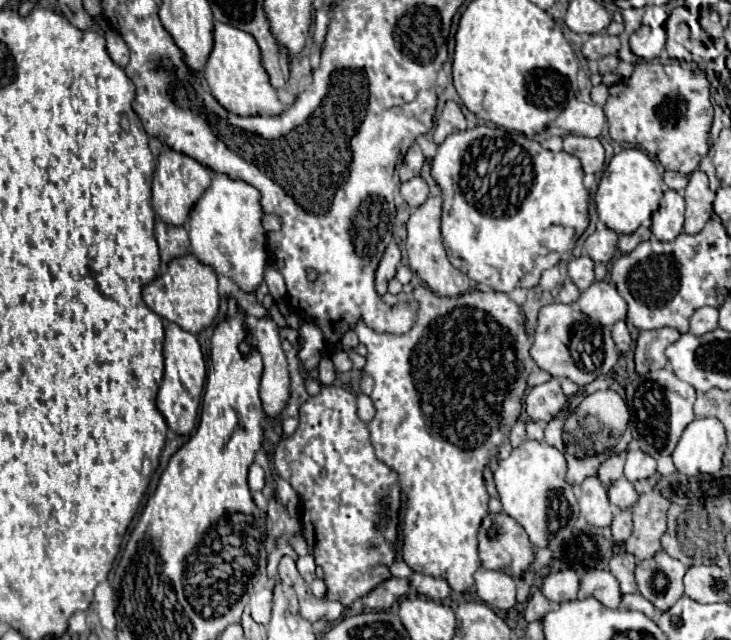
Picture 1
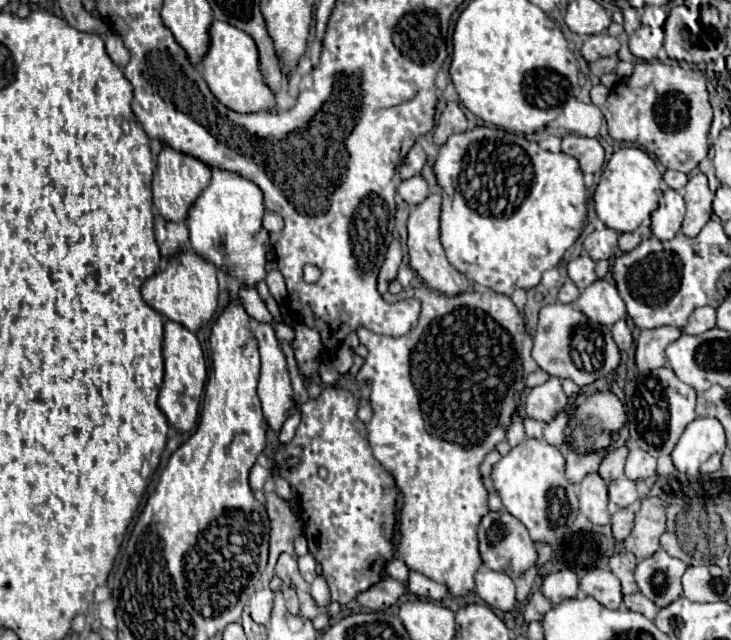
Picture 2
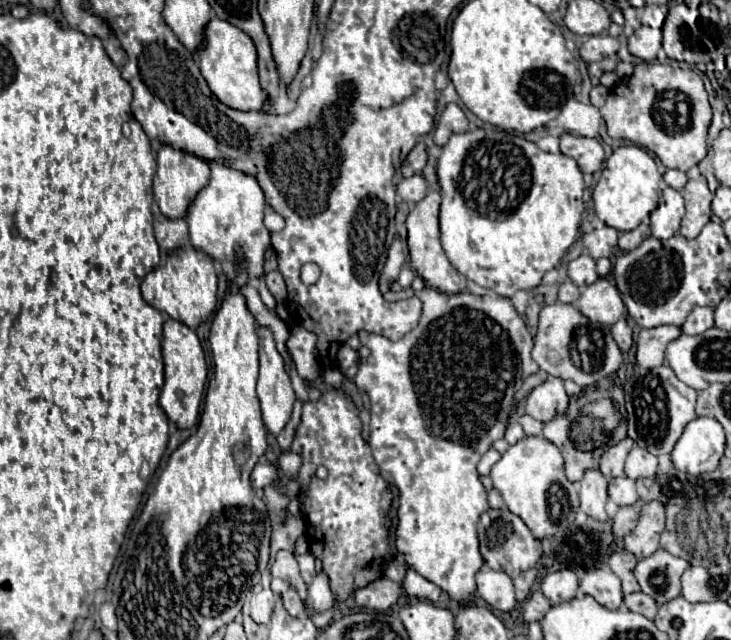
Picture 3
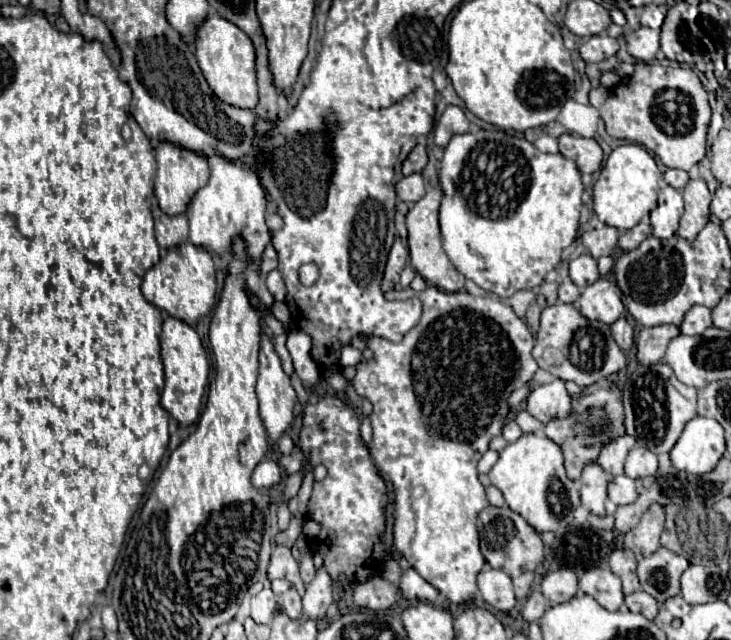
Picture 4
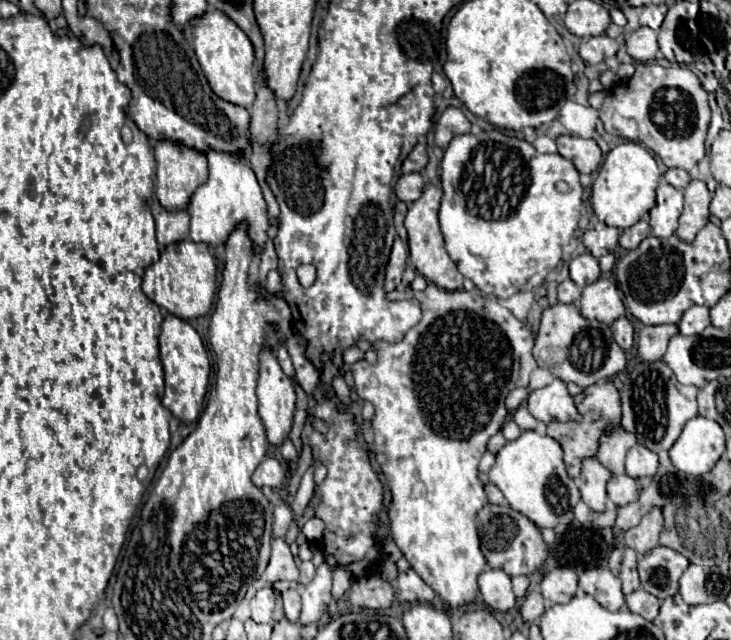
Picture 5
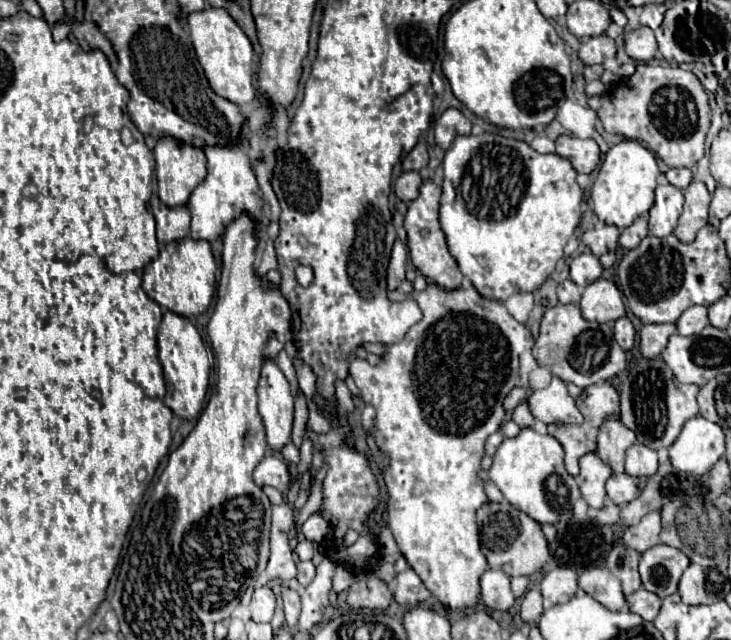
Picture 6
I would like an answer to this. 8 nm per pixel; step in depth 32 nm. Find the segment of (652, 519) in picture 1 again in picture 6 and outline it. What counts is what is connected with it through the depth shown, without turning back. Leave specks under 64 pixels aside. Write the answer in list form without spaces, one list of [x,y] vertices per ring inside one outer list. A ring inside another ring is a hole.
[[[650,512],[638,524],[628,526],[624,530],[622,540],[630,548],[636,548],[638,552],[646,552],[648,548],[658,544],[658,534],[660,534],[660,512]]]

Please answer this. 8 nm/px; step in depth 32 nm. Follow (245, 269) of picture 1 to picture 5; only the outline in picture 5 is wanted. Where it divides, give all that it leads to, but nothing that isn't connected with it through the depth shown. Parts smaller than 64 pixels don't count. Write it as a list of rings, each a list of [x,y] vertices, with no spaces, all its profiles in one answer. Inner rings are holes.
[[[208,150],[208,180],[196,188],[188,202],[188,214],[190,214],[190,238],[194,242],[206,242],[210,246],[224,244],[228,232],[238,222],[248,222],[248,234],[254,240],[254,250],[260,250],[260,246],[266,242],[266,230],[268,230],[268,216],[266,216],[266,202],[262,198],[262,190],[258,186],[258,180],[244,156],[244,152],[230,154],[220,150]]]

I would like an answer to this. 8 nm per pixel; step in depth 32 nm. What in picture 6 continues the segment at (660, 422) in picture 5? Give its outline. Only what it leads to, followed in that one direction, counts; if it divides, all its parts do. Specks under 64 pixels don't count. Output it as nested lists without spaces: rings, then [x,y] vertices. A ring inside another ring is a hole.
[[[660,356],[656,358],[638,358],[634,368],[628,372],[628,378],[620,388],[620,414],[624,424],[636,434],[636,440],[644,446],[658,450],[668,448],[680,434],[686,420],[698,414],[698,386],[678,384],[672,370],[664,364]]]

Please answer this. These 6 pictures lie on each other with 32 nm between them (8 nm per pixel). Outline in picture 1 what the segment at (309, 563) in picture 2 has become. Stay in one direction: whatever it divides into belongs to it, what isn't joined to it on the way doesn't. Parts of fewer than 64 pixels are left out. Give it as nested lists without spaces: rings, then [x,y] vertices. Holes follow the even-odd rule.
[[[306,554],[306,556],[300,556],[298,560],[296,560],[296,566],[298,566],[298,572],[300,572],[300,576],[310,584],[316,576],[314,576],[314,568],[316,568],[316,564],[314,564],[314,558],[310,556],[310,554]]]

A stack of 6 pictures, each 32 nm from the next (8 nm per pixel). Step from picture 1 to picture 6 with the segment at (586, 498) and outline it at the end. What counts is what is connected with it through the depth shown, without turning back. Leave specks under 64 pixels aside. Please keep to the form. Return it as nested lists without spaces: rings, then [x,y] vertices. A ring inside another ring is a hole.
[[[588,452],[580,458],[580,474],[578,474],[578,484],[584,500],[592,508],[602,508],[606,490],[604,482],[612,474],[612,468],[598,456],[598,452]]]

